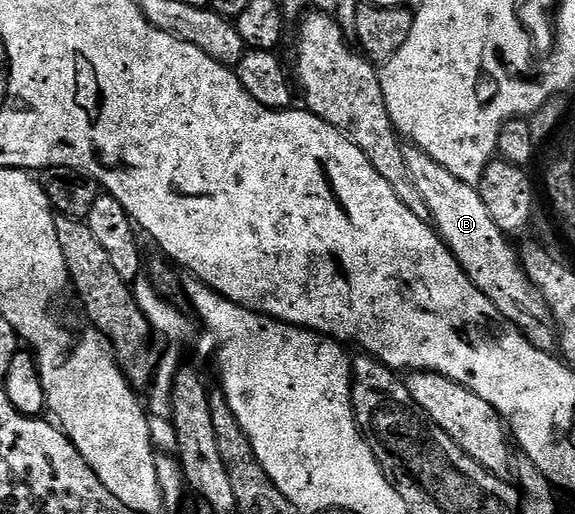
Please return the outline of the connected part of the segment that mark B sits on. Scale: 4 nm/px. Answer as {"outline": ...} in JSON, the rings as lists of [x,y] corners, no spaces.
{"outline":[[[415,146],[405,147],[406,170],[410,170],[410,179],[422,194],[426,206],[430,206],[431,221],[436,230],[460,263],[460,269],[468,275],[470,282],[490,302],[494,302],[497,310],[511,324],[523,331],[524,337],[540,352],[555,353],[558,348],[558,333],[552,323],[552,314],[548,311],[542,294],[528,280],[524,266],[520,262],[517,249],[512,249],[509,237],[504,235],[498,226],[494,226],[494,218],[486,211],[480,197],[479,187],[462,182],[462,178],[454,178],[446,166],[434,162],[430,154]]]}

